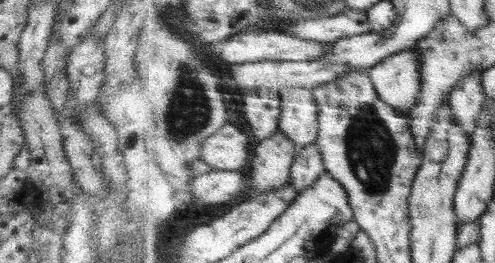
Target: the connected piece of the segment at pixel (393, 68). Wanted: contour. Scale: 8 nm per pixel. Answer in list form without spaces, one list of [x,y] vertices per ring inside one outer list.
[[[416,46],[390,56],[380,65],[371,68],[369,74],[382,101],[408,112],[422,100],[422,68],[422,53]]]

